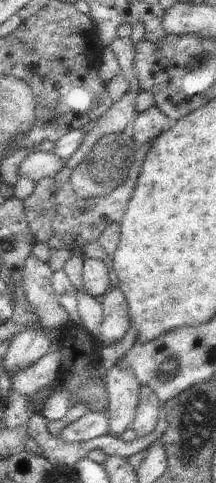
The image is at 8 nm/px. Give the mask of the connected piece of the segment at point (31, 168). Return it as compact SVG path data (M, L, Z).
M53 151L30 153L21 162L17 171L18 177L29 177L34 181L43 177L52 177L66 167L66 161L54 155Z

